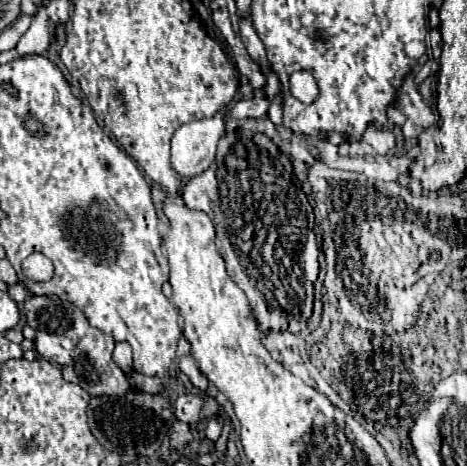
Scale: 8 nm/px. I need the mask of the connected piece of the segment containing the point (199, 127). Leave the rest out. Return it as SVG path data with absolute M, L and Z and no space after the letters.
M217 111L213 117L189 121L181 125L171 139L171 165L183 177L195 177L203 173L213 161L217 141L225 133L225 111Z

